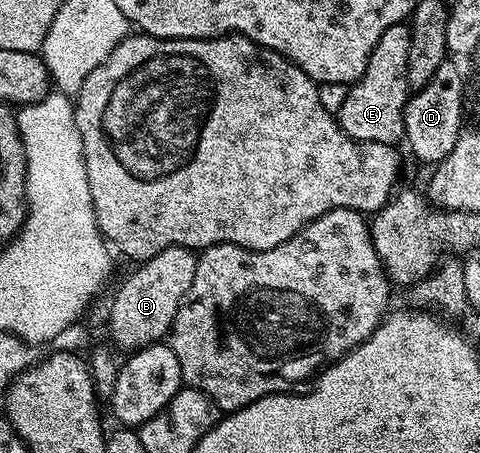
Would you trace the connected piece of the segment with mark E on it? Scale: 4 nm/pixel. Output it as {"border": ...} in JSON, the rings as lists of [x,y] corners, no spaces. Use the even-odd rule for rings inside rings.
{"border":[[[407,22],[390,25],[370,53],[366,73],[351,84],[346,101],[338,112],[341,129],[361,143],[399,144],[404,139],[404,107],[410,98],[406,61],[410,57],[410,26]]]}

